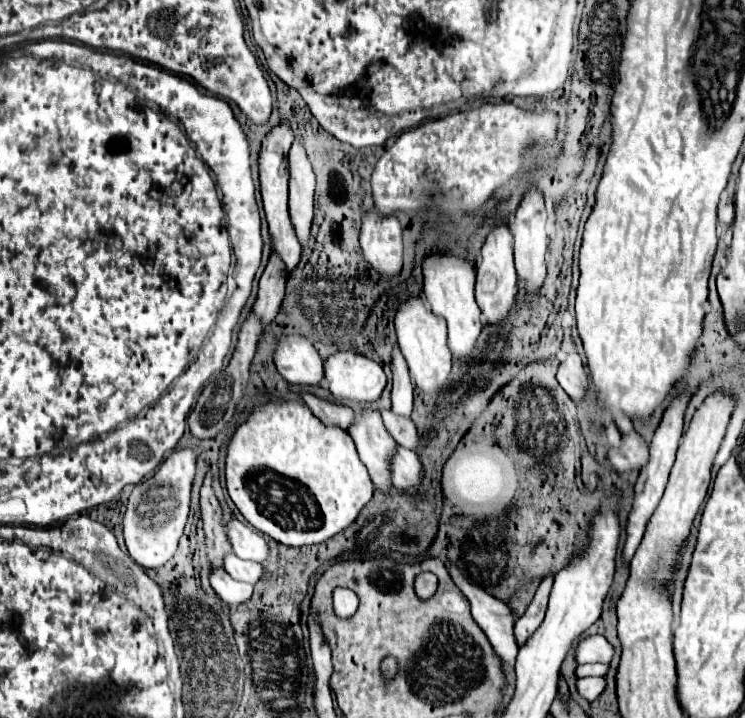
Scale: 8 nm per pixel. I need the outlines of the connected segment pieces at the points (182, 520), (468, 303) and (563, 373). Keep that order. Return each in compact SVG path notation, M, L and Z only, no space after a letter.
M191 448L175 450L147 482L137 484L129 496L123 518L123 536L129 556L143 568L159 568L169 562L177 550L187 524L191 486L197 470L197 452Z
M429 256L423 262L423 276L425 276L425 298L431 304L433 314L441 316L447 322L449 338L447 346L453 354L455 360L467 362L471 354L475 354L477 348L477 338L481 334L481 314L479 306L475 302L473 294L473 284L475 284L475 270L469 262L455 258L455 256Z
M571 352L561 360L557 380L559 380L561 388L573 400L581 400L585 396L585 392L587 392L587 374L585 374L585 368L583 368L581 358L579 358L577 352Z

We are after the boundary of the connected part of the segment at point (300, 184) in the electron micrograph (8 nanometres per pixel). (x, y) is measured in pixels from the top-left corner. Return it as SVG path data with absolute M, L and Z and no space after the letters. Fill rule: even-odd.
M293 142L289 152L289 214L297 234L299 244L305 248L311 236L313 224L313 192L315 192L315 174L307 160L307 154L299 142Z

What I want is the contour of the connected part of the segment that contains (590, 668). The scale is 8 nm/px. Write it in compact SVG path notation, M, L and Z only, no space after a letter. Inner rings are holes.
M583 664L583 666L577 666L575 676L577 678L583 678L583 676L603 676L605 672L607 672L605 664Z

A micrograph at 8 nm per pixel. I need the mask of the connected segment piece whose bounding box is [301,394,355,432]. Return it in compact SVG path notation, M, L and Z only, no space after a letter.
M301 394L309 410L325 424L325 426L337 426L341 430L349 430L355 422L355 414L349 406L339 406L339 404L329 404L327 400L321 400L311 394Z

